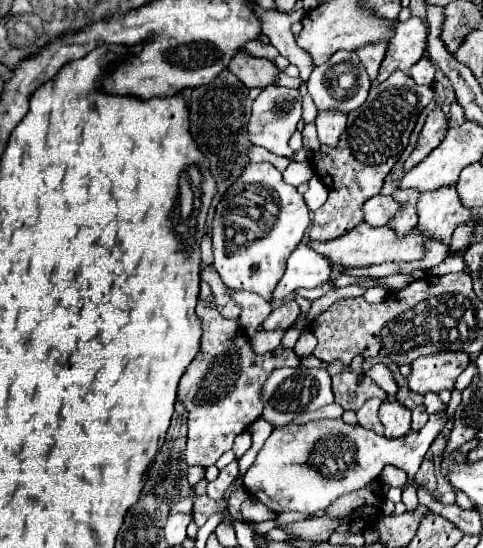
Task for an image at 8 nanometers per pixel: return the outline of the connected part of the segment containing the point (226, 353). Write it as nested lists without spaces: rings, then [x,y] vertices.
[[[213,298],[209,304],[199,300],[195,312],[201,320],[203,330],[201,348],[179,382],[179,398],[189,410],[189,438],[185,460],[189,466],[201,464],[207,468],[215,464],[223,452],[231,450],[237,434],[245,432],[249,424],[261,416],[261,390],[267,376],[275,368],[301,366],[301,358],[289,348],[278,348],[263,356],[255,354],[249,346],[249,338],[241,336],[239,320],[223,318],[215,308]]]

